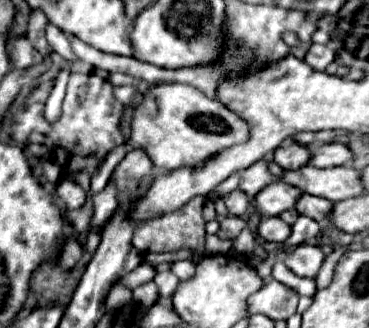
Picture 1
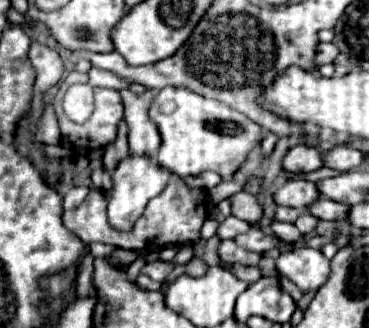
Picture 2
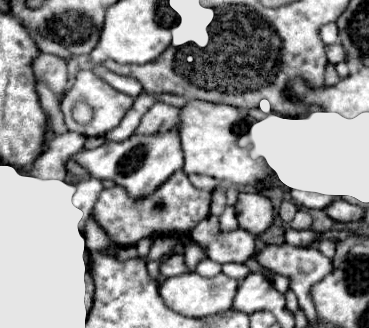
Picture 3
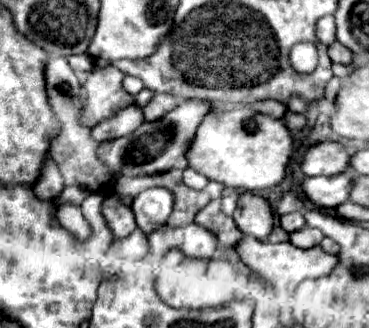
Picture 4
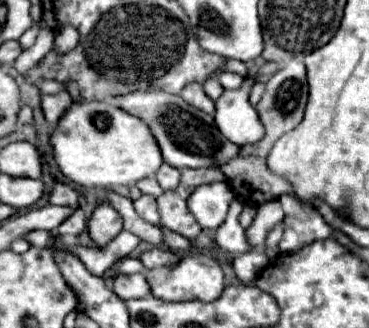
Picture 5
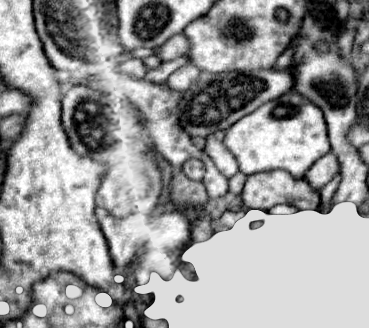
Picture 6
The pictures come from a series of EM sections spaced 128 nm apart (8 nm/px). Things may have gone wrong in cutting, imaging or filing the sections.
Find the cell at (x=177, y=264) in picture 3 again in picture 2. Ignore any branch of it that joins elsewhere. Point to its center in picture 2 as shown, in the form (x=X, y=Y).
(x=158, y=270)

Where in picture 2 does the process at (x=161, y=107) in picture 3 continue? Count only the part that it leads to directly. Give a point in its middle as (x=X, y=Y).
(x=143, y=137)

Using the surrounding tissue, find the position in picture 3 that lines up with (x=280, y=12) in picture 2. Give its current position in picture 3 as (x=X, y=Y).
(x=280, y=12)

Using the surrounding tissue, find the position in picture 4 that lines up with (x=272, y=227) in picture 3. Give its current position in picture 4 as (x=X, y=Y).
(x=267, y=226)

